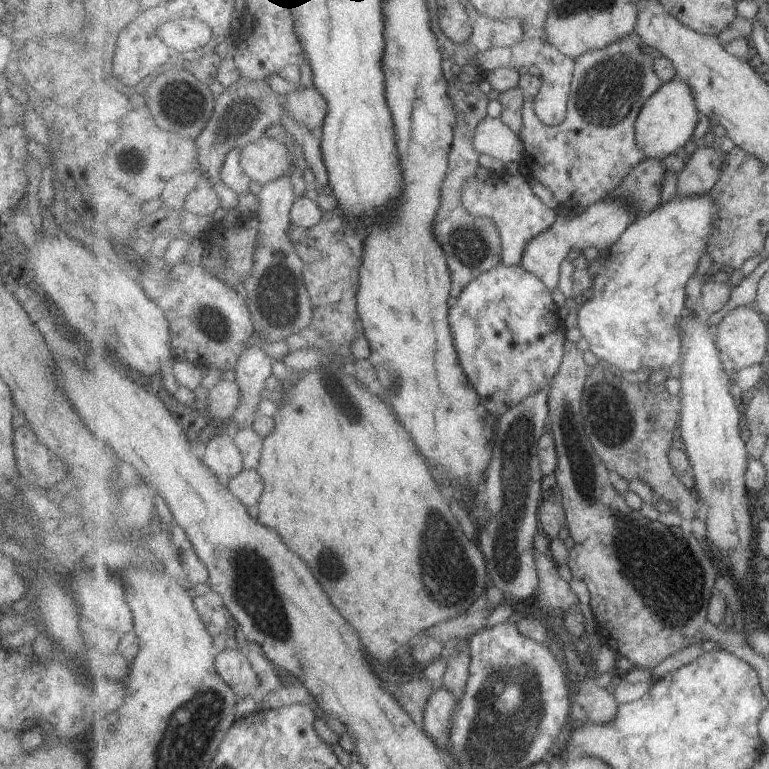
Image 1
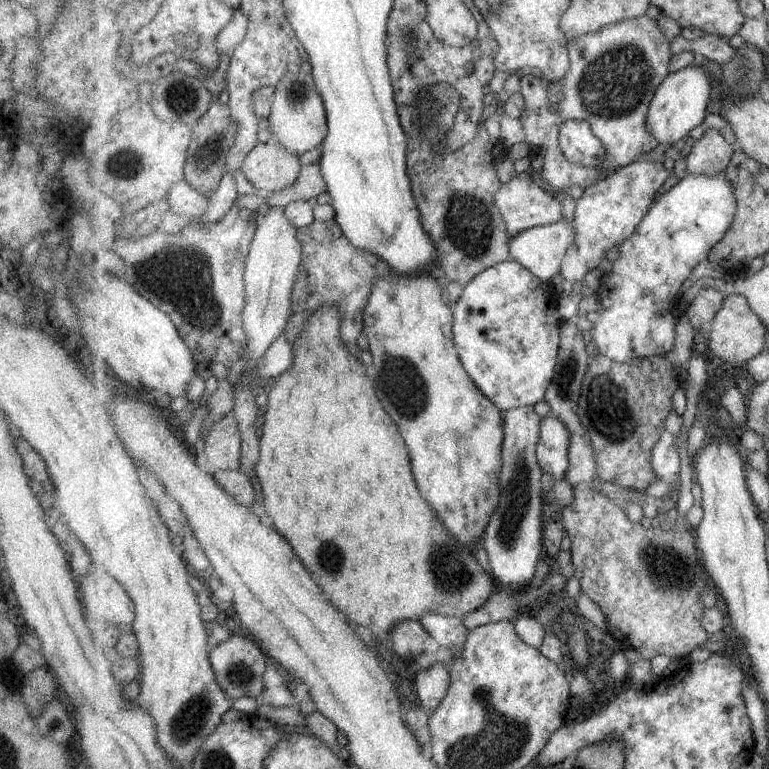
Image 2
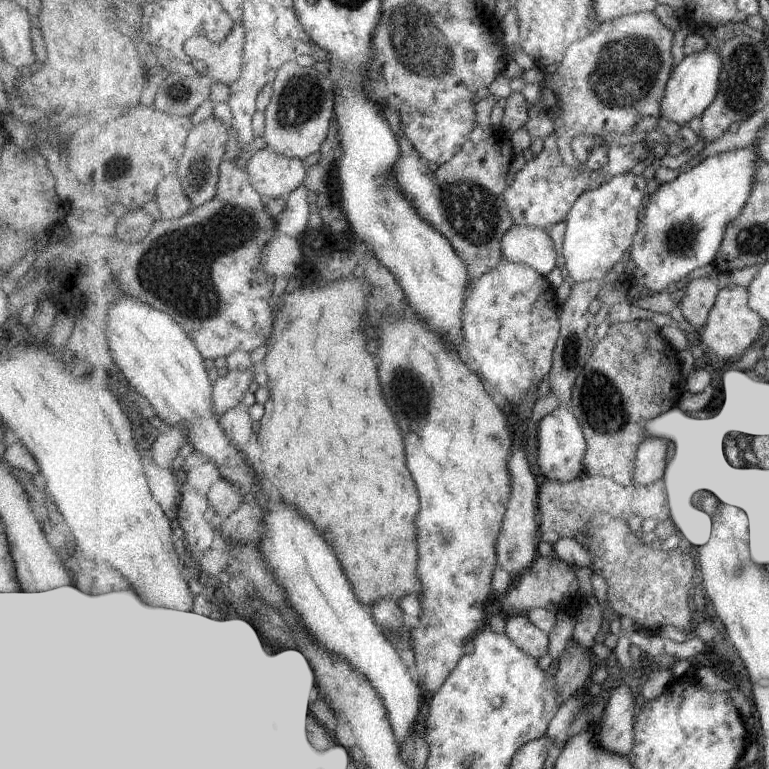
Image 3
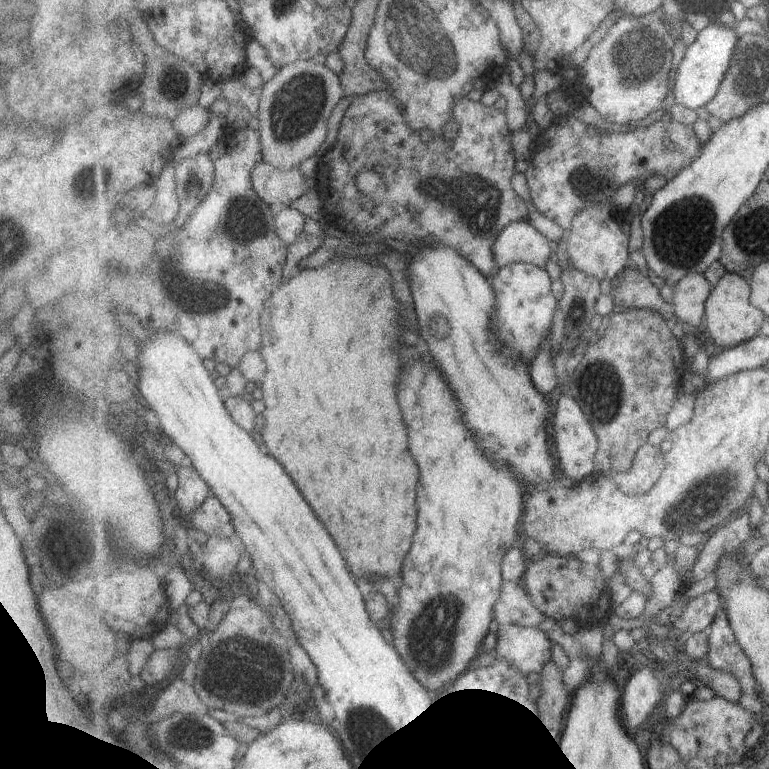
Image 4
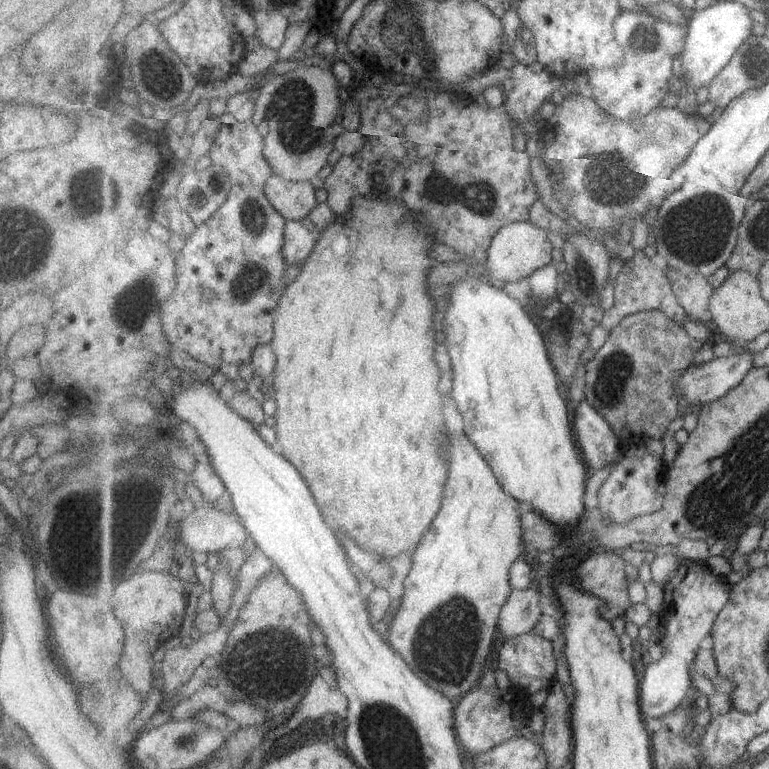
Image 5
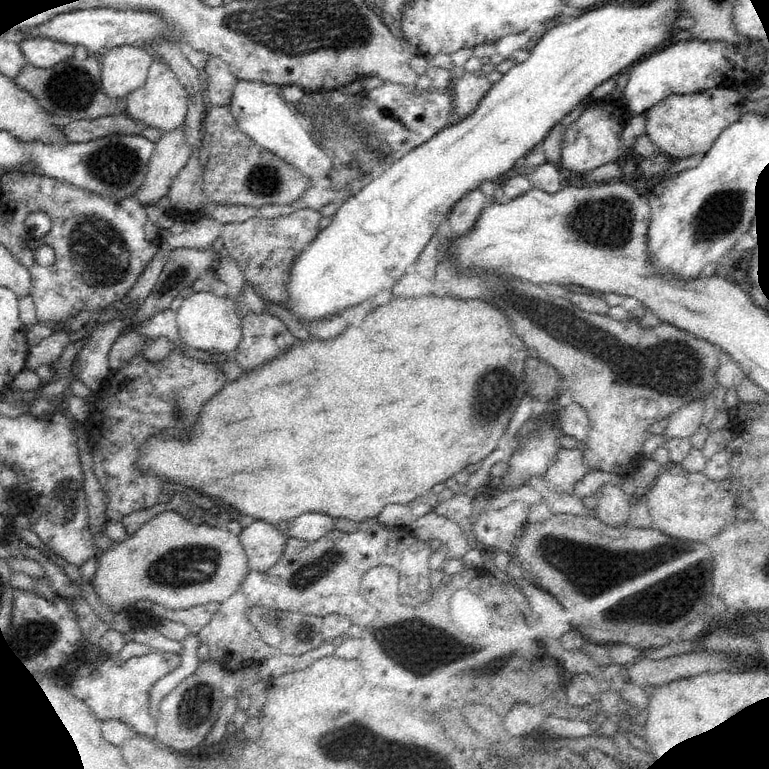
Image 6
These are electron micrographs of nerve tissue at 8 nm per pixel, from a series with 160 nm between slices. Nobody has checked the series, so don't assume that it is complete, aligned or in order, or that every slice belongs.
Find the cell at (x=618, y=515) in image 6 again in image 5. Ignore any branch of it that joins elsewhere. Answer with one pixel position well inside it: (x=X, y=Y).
(x=211, y=530)

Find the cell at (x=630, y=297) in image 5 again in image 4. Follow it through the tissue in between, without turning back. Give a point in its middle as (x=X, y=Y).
(x=632, y=290)

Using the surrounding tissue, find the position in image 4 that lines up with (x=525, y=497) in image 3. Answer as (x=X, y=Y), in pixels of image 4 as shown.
(x=525, y=497)

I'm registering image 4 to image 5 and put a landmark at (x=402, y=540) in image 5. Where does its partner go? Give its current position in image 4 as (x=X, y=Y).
(x=394, y=539)

